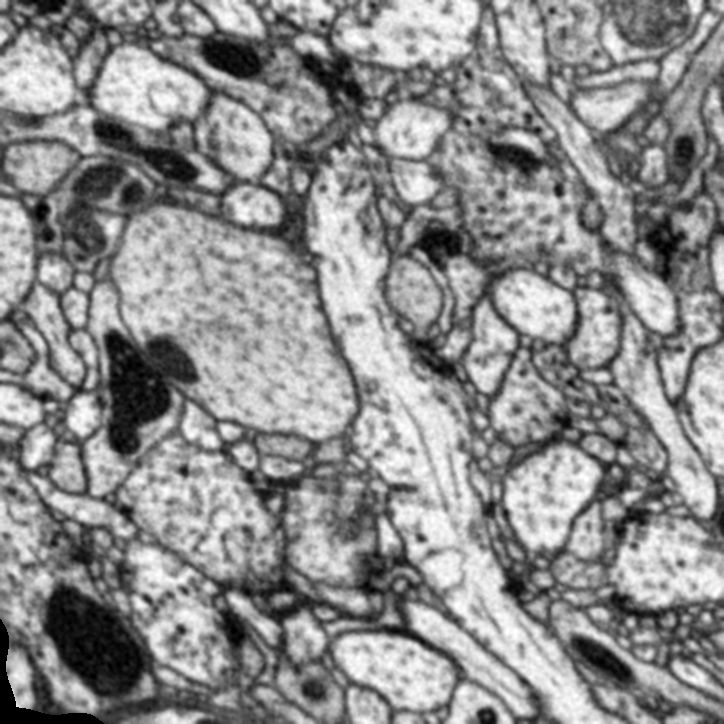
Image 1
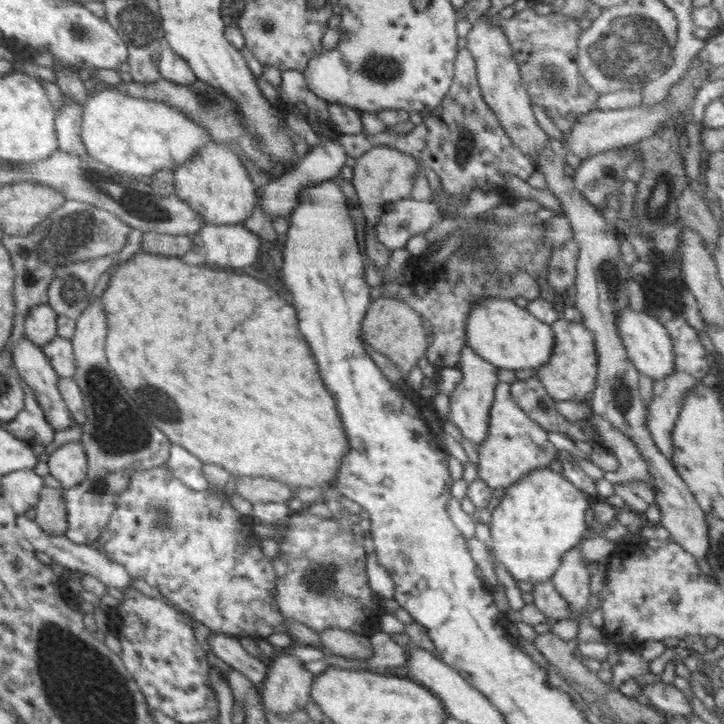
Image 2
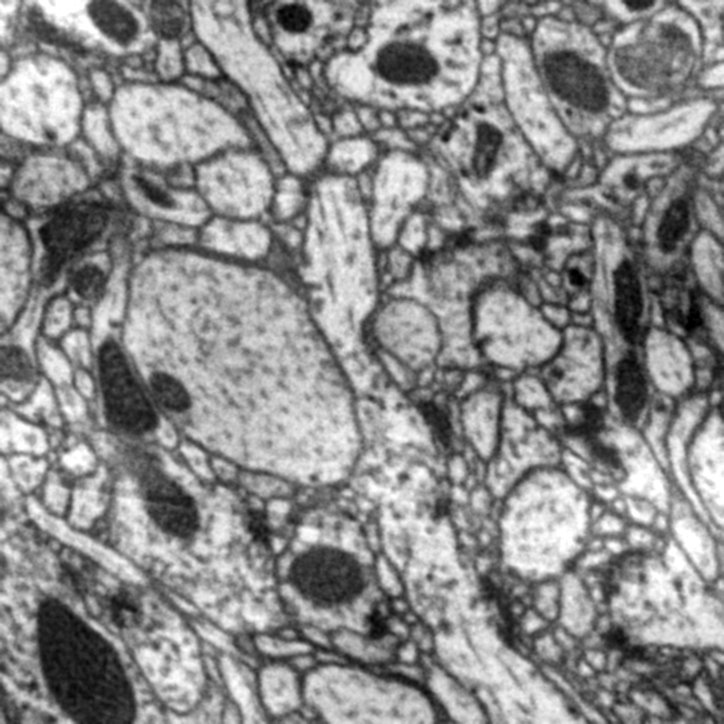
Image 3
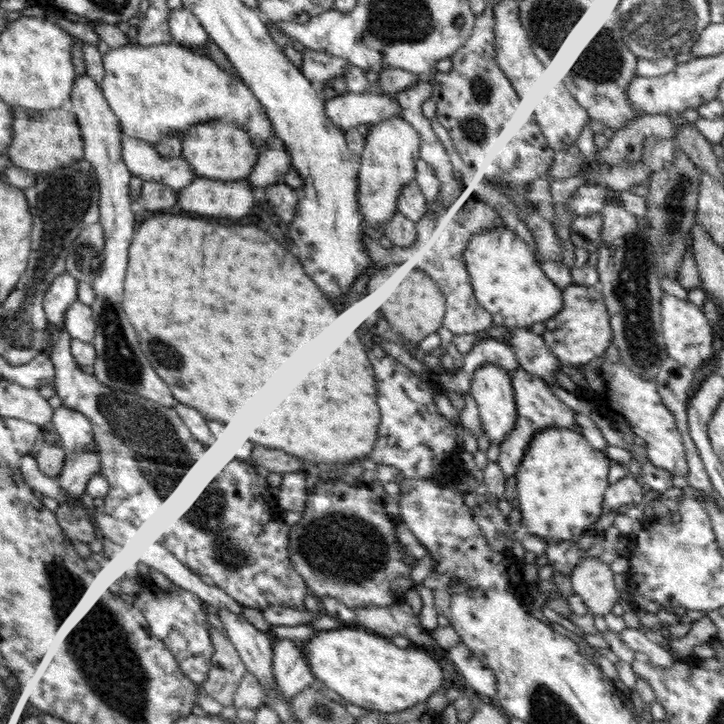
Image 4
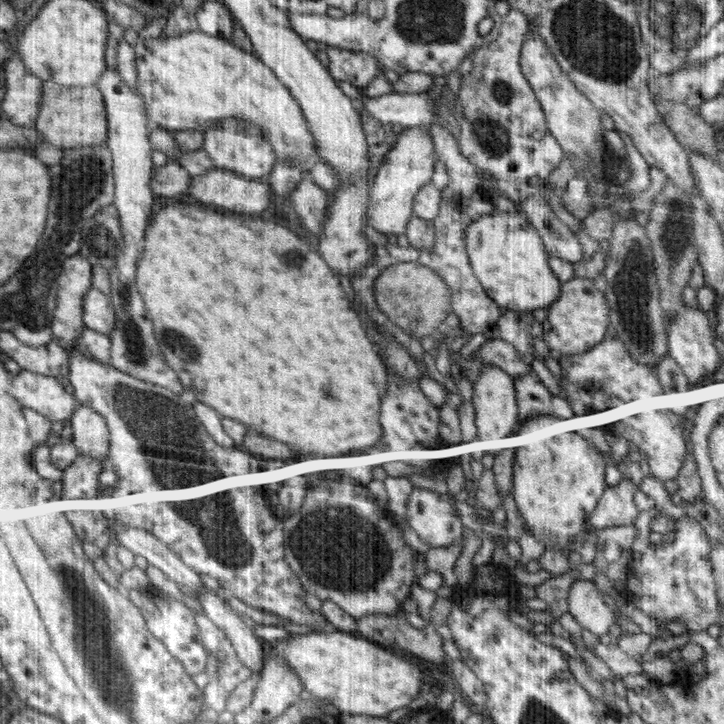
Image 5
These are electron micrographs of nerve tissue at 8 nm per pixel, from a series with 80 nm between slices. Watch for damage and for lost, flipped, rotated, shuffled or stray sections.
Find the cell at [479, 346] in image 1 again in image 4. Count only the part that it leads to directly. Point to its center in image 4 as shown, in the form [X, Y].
[493, 390]

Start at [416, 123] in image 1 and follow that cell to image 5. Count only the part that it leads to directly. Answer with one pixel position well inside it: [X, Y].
[409, 167]

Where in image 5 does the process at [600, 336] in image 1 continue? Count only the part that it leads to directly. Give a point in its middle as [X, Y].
[580, 319]

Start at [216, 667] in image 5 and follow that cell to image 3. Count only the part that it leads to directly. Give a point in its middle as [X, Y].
[207, 717]

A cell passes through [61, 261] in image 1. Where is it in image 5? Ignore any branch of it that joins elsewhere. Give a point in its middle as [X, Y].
[78, 282]

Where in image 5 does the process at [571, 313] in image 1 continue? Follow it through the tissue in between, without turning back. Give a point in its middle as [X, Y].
[507, 254]

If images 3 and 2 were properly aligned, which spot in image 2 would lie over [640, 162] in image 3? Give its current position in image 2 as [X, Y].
[618, 153]

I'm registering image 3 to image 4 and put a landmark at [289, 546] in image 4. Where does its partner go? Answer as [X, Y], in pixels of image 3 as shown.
[274, 575]

